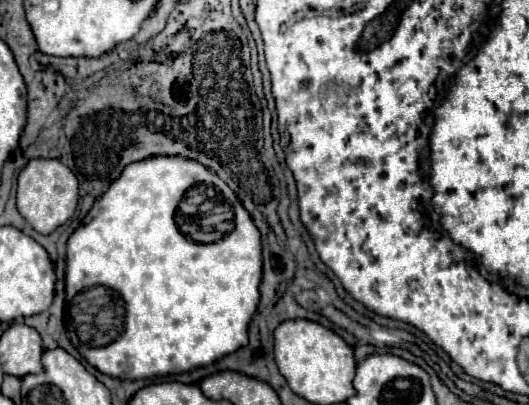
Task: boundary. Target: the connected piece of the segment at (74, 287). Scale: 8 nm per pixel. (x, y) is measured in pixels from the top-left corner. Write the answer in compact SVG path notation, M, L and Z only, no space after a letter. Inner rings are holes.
M151 156L147 160L139 160L129 164L119 180L111 184L111 188L95 200L91 210L87 212L83 224L69 236L67 240L67 268L65 268L65 328L69 332L71 344L77 352L99 372L121 378L121 380L137 380L149 376L165 376L173 372L187 372L199 366L207 366L225 354L235 352L243 344L247 344L247 326L253 318L253 312L259 302L259 282L261 282L261 236L257 226L253 224L251 216L239 202L237 194L207 166L199 164L197 160L187 160L183 156ZM205 198L205 206L199 202Z

